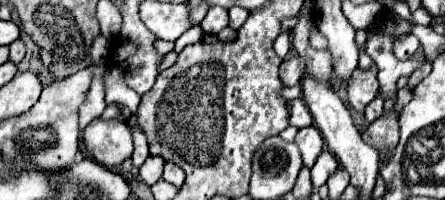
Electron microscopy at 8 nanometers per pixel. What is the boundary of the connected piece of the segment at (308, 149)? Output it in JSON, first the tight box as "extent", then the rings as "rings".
{"extent":[295,126,323,168],"rings":[[[305,126],[297,132],[295,136],[295,144],[299,146],[301,150],[301,156],[303,156],[303,166],[311,168],[317,160],[317,156],[321,154],[323,150],[323,138],[319,134],[319,130],[315,126]]]}

